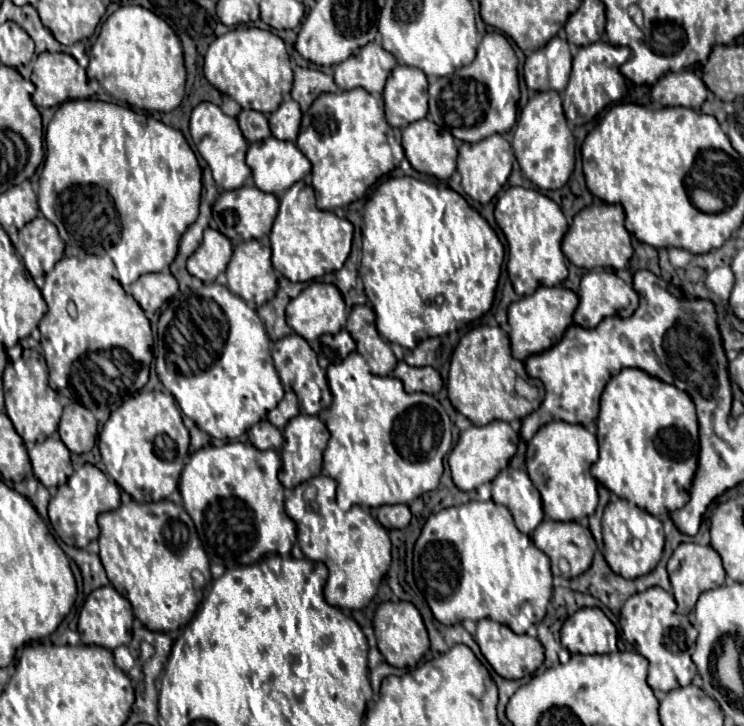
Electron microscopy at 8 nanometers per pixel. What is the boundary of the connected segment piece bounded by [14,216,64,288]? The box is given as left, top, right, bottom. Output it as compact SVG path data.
M36 216L28 222L19 231L19 240L14 246L40 288L44 284L44 274L50 272L52 266L64 256L64 242L60 240L56 226L48 224L44 216Z

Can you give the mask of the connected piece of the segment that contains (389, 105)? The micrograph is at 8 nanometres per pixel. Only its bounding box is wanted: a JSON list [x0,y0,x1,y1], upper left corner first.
[384,66,428,128]

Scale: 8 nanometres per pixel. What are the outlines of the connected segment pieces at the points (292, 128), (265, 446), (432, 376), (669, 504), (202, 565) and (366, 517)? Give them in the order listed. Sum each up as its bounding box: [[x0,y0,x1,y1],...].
[[270,100,300,142],[248,420,284,452],[392,362,442,394],[592,368,700,518],[98,500,212,632],[286,480,390,610]]

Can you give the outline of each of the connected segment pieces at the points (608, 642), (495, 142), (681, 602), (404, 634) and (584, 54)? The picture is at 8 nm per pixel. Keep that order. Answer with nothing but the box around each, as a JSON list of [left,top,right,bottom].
[[561,608,618,654],[458,134,514,204],[668,542,726,616],[374,602,430,668],[564,40,630,124]]

